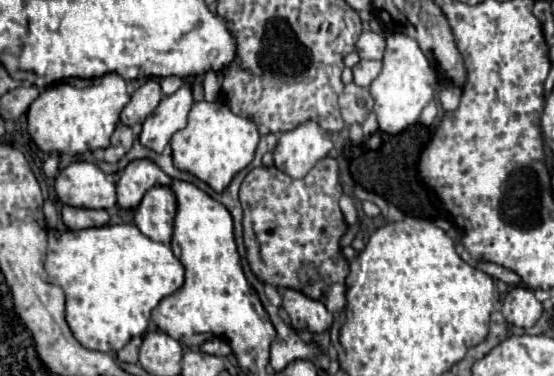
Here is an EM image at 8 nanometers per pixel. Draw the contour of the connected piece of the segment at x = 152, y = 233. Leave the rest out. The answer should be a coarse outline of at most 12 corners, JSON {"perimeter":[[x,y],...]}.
{"perimeter":[[151,188],[135,210],[137,228],[169,244],[177,200]]}

